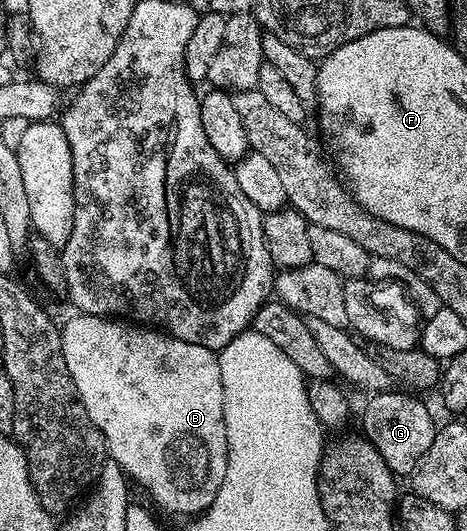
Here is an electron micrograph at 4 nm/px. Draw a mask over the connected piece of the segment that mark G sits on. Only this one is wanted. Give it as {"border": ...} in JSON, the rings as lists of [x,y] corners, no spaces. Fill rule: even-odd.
{"border":[[[401,389],[378,391],[368,396],[369,404],[361,415],[360,430],[364,438],[379,449],[383,461],[387,461],[397,477],[412,476],[418,461],[425,456],[427,449],[431,449],[431,441],[435,441],[439,430],[438,424],[433,424],[433,415],[425,408],[424,401],[416,397],[421,398]]]}

